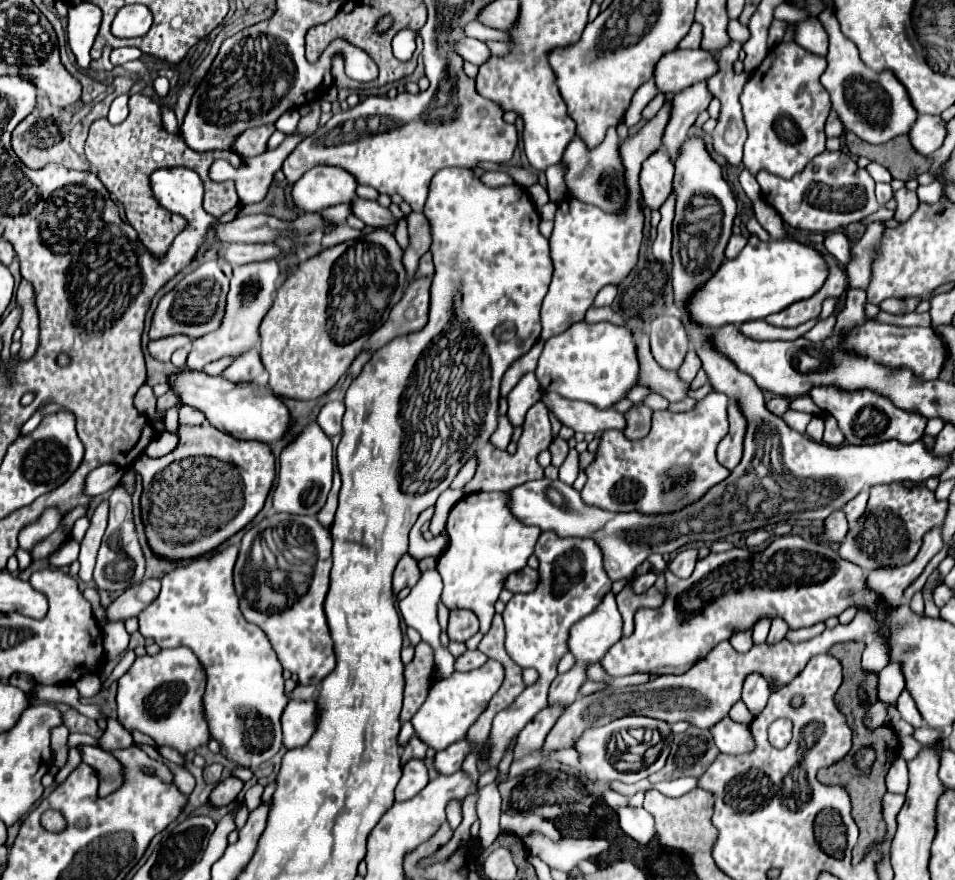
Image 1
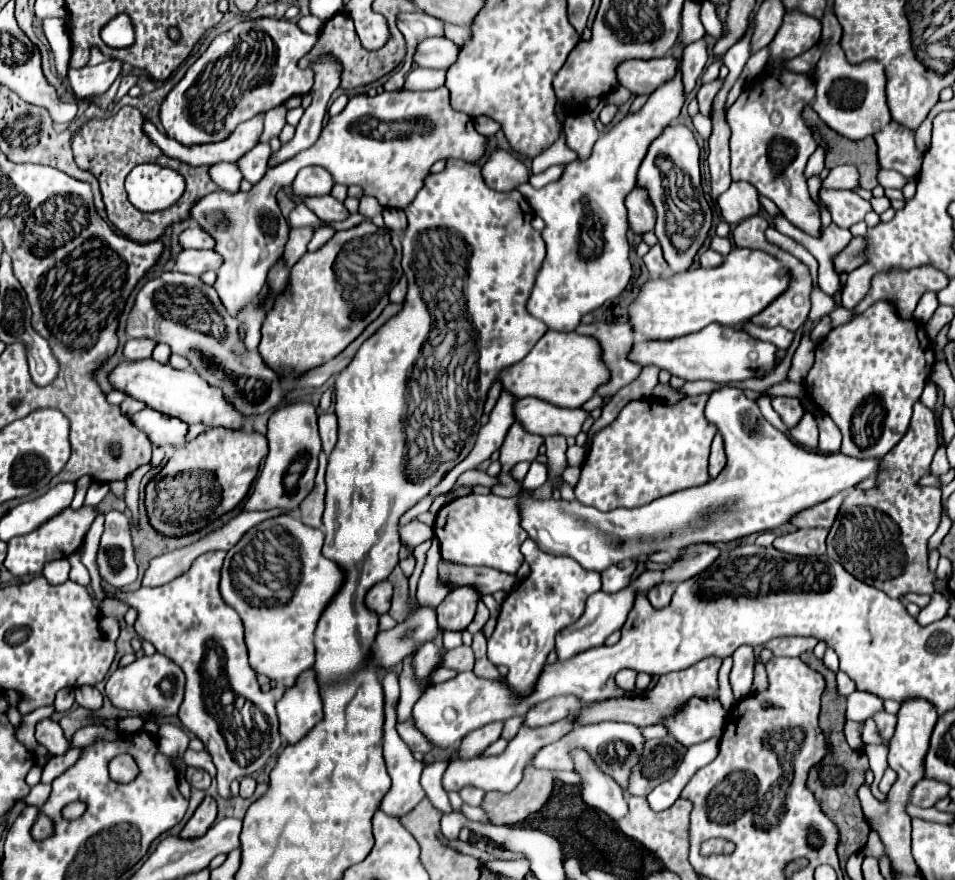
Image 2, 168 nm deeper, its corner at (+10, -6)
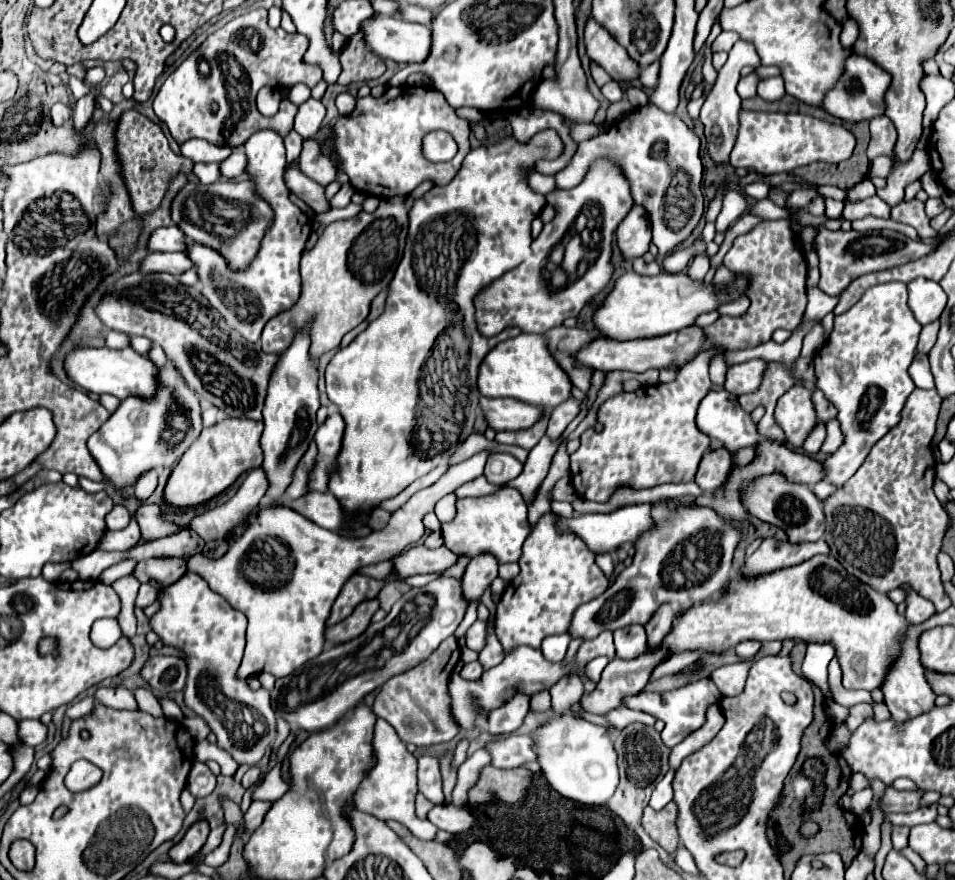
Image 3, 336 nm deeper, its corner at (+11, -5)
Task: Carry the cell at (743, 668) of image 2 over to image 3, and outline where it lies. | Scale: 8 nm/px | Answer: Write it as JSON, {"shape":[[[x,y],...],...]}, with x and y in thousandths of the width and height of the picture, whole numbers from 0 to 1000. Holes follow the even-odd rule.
{"shape":[[[776,728],[776,731],[770,735],[770,740],[772,740],[772,744],[774,744],[776,749],[784,749],[784,747],[788,747],[788,744],[795,740],[795,735],[797,735],[795,728]]]}

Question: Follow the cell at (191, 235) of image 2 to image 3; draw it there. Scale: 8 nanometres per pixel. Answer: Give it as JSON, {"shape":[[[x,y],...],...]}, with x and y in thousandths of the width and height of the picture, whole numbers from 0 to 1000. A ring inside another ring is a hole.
{"shape":[[[185,256],[169,258],[160,263],[156,272],[156,283],[160,285],[196,285],[196,269],[192,269],[192,263],[185,260]]]}

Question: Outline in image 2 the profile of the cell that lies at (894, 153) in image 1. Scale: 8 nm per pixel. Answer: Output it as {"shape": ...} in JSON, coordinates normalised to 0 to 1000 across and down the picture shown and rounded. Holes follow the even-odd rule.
{"shape":[[[848,120],[842,123],[840,134],[850,148],[854,148],[854,159],[865,170],[867,193],[880,186],[892,186],[901,195],[901,214],[913,216],[917,211],[917,195],[921,189],[917,184],[917,161],[913,155],[905,159],[888,159],[875,152],[871,145],[863,143]]]}

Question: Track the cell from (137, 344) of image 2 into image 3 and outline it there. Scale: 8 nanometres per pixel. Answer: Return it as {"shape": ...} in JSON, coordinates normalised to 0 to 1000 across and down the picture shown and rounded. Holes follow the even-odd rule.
{"shape":[[[114,376],[112,383],[110,383],[110,390],[116,397],[133,397],[133,394],[137,394],[135,392],[135,381],[125,378],[125,376]]]}

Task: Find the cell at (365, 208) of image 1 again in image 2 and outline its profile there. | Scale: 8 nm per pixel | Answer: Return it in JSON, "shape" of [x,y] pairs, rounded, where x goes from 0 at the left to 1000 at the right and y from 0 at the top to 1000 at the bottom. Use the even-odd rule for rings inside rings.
{"shape":[[[346,220],[316,225],[316,230],[339,252],[354,252],[354,250],[364,248],[364,239],[360,236],[360,232],[354,230],[352,225],[348,225]]]}

